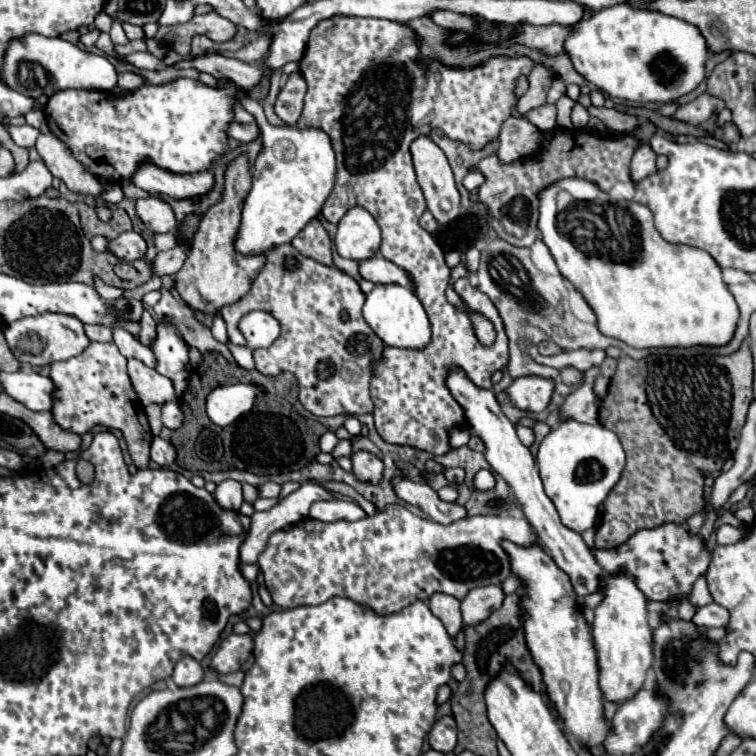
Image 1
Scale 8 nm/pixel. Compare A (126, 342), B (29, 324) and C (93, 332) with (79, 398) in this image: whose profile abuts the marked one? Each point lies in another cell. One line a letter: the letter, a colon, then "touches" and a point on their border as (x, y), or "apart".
A: touches (119, 350)
B: touches (69, 358)
C: touches (102, 341)

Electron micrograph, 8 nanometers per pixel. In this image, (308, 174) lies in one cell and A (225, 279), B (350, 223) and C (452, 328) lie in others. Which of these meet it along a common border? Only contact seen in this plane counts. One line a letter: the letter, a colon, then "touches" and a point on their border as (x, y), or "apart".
A: touches (240, 219)
B: apart
C: touches (334, 158)

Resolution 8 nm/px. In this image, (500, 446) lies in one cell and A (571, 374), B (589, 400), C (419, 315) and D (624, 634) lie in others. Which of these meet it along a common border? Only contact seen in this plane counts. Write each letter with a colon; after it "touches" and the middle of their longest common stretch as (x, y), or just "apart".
A: apart
B: apart
C: apart
D: touches (601, 582)

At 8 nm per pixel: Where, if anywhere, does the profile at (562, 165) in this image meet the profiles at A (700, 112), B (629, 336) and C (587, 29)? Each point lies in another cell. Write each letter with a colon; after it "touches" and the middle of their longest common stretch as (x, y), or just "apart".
A: apart
B: touches (554, 183)
C: apart

